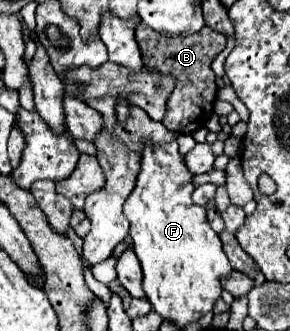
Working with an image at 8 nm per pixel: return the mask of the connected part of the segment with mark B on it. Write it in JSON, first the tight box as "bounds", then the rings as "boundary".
{"bounds":[136,23,226,133],"boundary":[[[144,23],[136,27],[136,43],[142,51],[142,63],[146,69],[154,73],[168,73],[174,75],[176,87],[166,101],[166,115],[162,125],[172,133],[194,133],[196,129],[204,127],[208,117],[212,115],[212,105],[216,99],[216,83],[214,71],[210,69],[214,57],[226,47],[226,37],[208,25],[204,25],[198,33],[190,37],[168,37],[160,35],[154,29],[148,29]]]}

